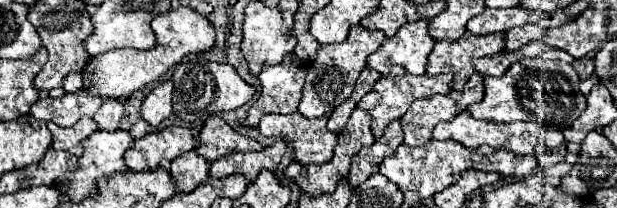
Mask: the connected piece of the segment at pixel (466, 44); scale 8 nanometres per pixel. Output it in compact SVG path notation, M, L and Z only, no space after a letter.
M469 31L459 41L435 41L435 47L429 55L427 75L435 77L439 73L451 73L451 89L463 91L463 85L473 75L473 59L485 57L503 51L505 47L505 35L493 33L475 37Z

